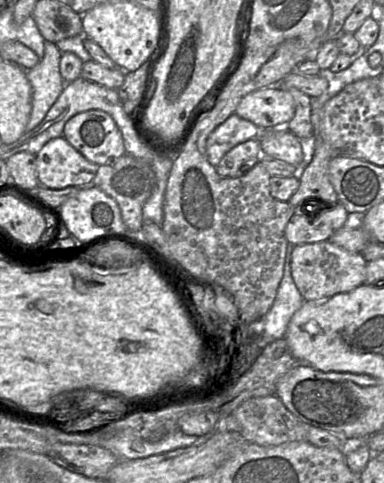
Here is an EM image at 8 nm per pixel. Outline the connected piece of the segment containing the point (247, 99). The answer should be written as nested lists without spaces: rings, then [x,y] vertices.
[[[282,85],[270,86],[246,95],[235,113],[261,129],[273,129],[288,125],[295,115],[295,102]]]

